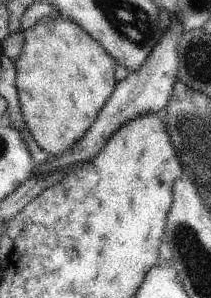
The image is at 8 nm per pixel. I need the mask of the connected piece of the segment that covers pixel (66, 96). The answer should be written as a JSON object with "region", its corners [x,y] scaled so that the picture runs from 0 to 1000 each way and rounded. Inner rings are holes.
{"region":[[[213,54],[109,104],[114,144],[76,225],[76,295],[128,433],[185,493],[232,520],[275,523],[332,503],[455,403],[479,362],[550,295],[540,191],[441,131],[365,74],[289,54]]]}

